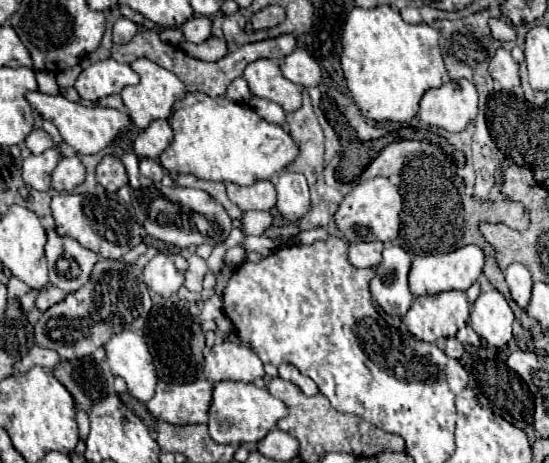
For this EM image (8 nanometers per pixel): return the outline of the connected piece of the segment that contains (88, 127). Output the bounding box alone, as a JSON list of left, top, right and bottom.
[25,90,129,154]

